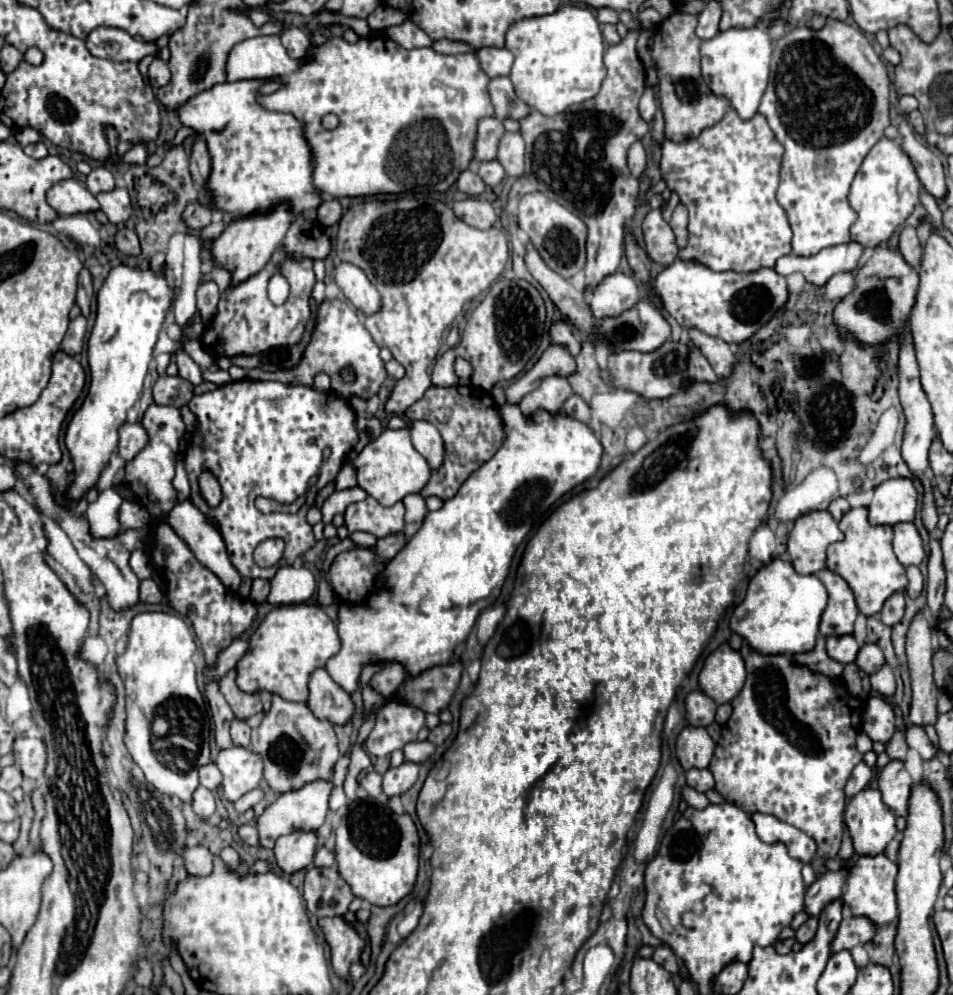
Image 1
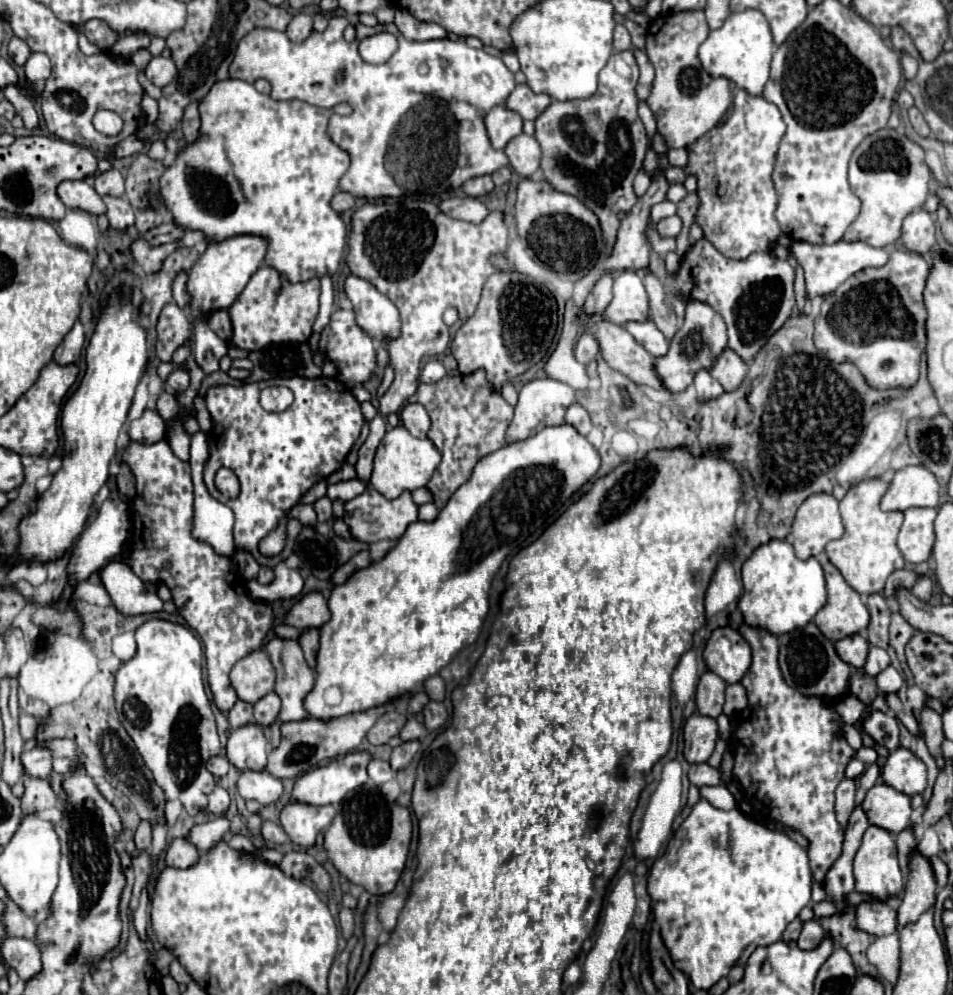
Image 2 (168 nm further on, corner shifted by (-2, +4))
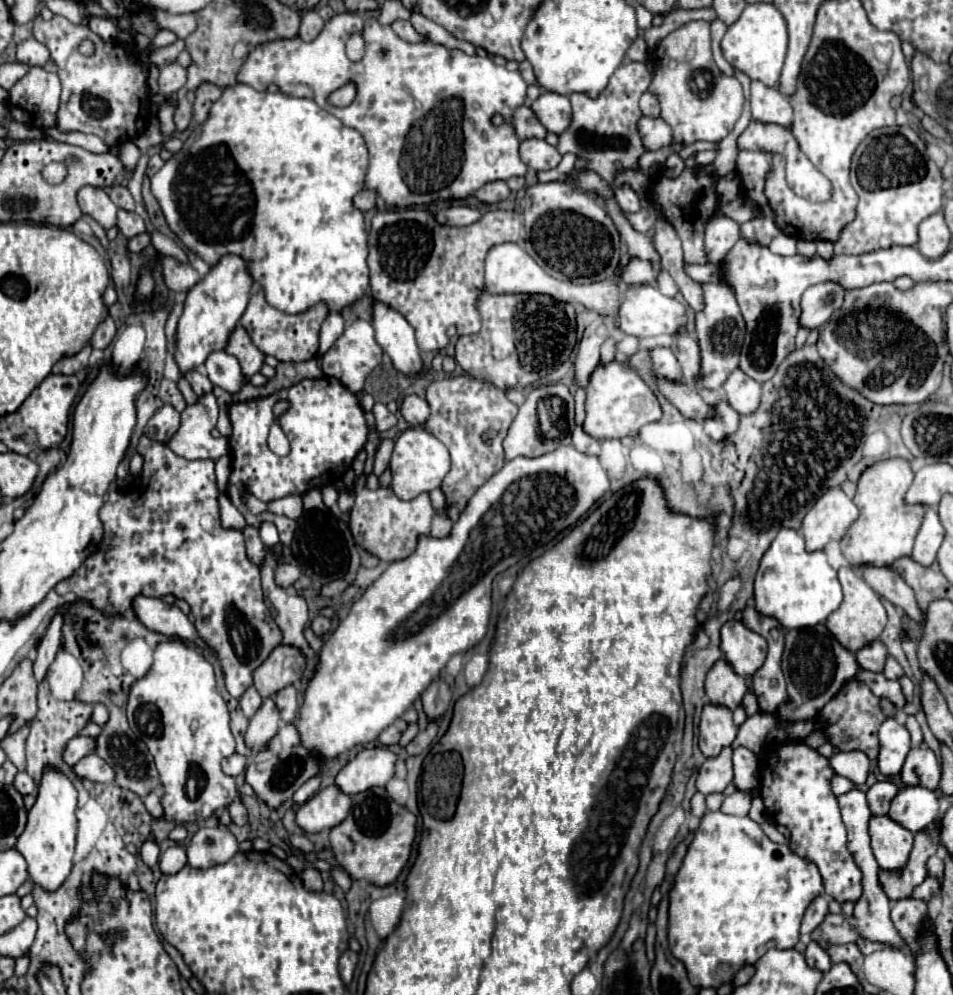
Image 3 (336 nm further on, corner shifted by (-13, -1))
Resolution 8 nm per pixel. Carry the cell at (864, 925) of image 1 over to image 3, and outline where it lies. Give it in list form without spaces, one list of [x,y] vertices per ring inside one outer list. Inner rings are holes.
[[[917,899],[895,901],[893,911],[891,911],[891,919],[893,919],[893,925],[899,931],[901,939],[907,945],[913,945],[919,937],[923,921],[929,919],[927,905],[923,901],[917,901]]]

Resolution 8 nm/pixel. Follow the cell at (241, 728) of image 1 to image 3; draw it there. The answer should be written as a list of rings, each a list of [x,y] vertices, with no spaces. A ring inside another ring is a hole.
[[[249,687],[245,691],[245,695],[239,699],[239,705],[241,705],[241,711],[245,713],[245,717],[251,719],[257,713],[257,709],[263,705],[263,699],[261,699],[261,695],[253,687]]]

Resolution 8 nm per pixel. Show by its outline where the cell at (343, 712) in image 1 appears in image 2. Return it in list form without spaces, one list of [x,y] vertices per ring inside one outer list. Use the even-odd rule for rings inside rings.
[[[306,628],[302,632],[302,636],[298,638],[302,650],[304,650],[304,656],[306,656],[306,662],[310,664],[310,668],[316,666],[316,652],[318,652],[318,628]]]

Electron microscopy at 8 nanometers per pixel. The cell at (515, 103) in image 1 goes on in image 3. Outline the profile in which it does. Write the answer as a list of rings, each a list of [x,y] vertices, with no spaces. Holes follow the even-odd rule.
[[[543,93],[531,103],[531,109],[547,131],[561,133],[569,127],[571,103],[567,97],[561,97],[557,93]]]

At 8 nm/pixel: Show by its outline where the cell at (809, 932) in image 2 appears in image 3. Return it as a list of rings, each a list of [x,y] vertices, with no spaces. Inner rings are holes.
[[[811,941],[807,945],[807,951],[805,951],[805,959],[811,967],[815,969],[821,969],[821,971],[829,971],[831,969],[831,957],[829,953],[817,943],[817,941]]]

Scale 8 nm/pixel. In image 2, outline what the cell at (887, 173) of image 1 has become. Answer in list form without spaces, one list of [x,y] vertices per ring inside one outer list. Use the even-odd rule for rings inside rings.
[[[882,128],[854,150],[848,164],[848,182],[852,192],[860,198],[862,210],[842,236],[846,242],[866,242],[874,248],[884,248],[900,238],[902,220],[924,206],[928,198],[930,170],[924,162],[924,150],[892,128]]]

